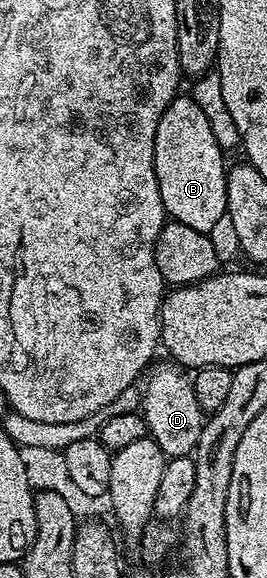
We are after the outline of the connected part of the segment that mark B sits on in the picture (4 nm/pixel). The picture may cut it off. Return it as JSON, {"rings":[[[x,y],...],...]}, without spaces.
{"rings":[[[178,95],[162,111],[162,119],[158,119],[158,131],[154,135],[154,171],[158,179],[158,191],[162,195],[164,212],[178,223],[186,223],[186,227],[194,227],[194,231],[211,234],[212,228],[219,221],[225,220],[226,207],[226,164],[224,153],[220,150],[220,141],[216,138],[216,129],[208,118],[208,113],[192,97]]]}

